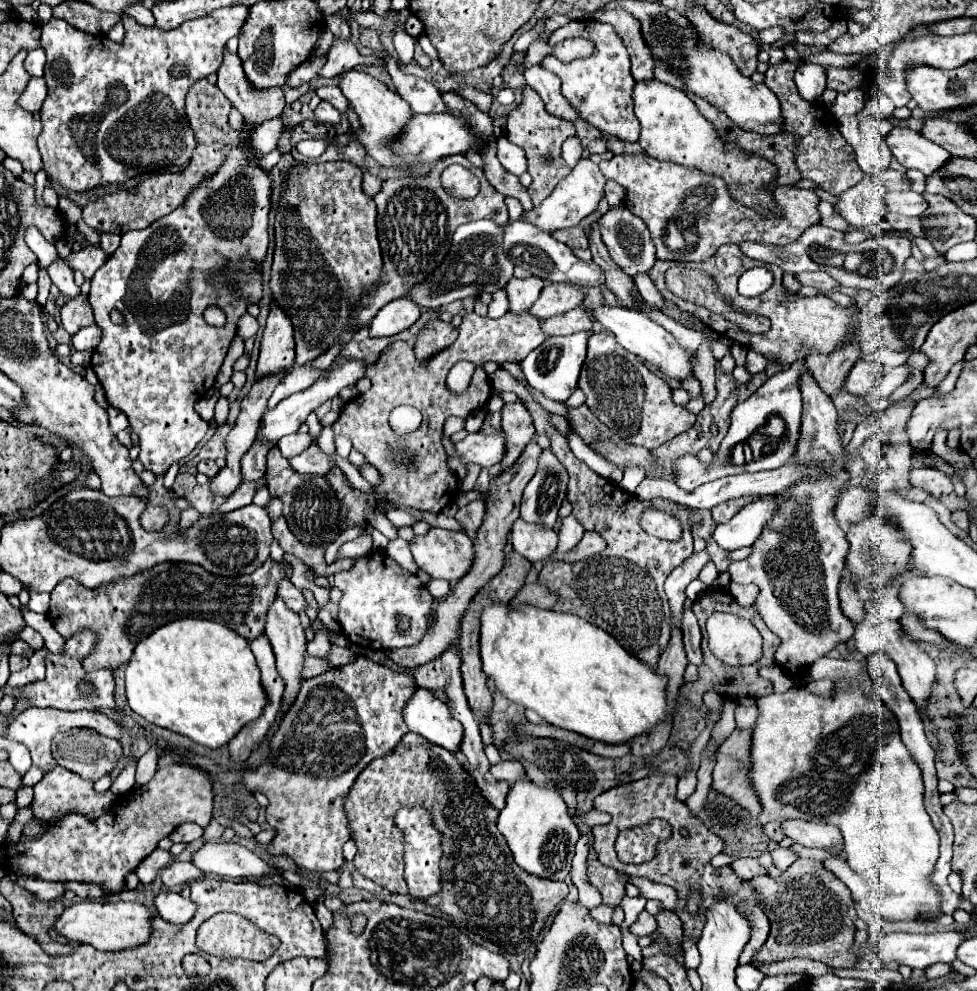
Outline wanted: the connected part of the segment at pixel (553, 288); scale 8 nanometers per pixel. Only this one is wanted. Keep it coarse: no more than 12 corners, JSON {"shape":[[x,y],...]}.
{"shape":[[544,282],[530,314],[544,320],[582,304],[572,284]]}

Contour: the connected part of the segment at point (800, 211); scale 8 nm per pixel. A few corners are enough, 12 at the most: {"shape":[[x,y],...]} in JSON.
{"shape":[[648,154],[600,172],[622,184],[658,260],[724,244],[784,246],[820,222],[812,190],[776,186],[780,214]]}

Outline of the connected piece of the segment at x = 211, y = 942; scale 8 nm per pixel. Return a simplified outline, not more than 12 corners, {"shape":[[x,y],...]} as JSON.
{"shape":[[216,914],[198,930],[200,950],[266,960],[276,936],[238,914]]}

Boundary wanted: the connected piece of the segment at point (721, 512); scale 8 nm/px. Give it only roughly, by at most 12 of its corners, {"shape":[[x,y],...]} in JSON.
{"shape":[[738,498],[712,508],[712,518],[728,522],[738,508],[754,498]]}

